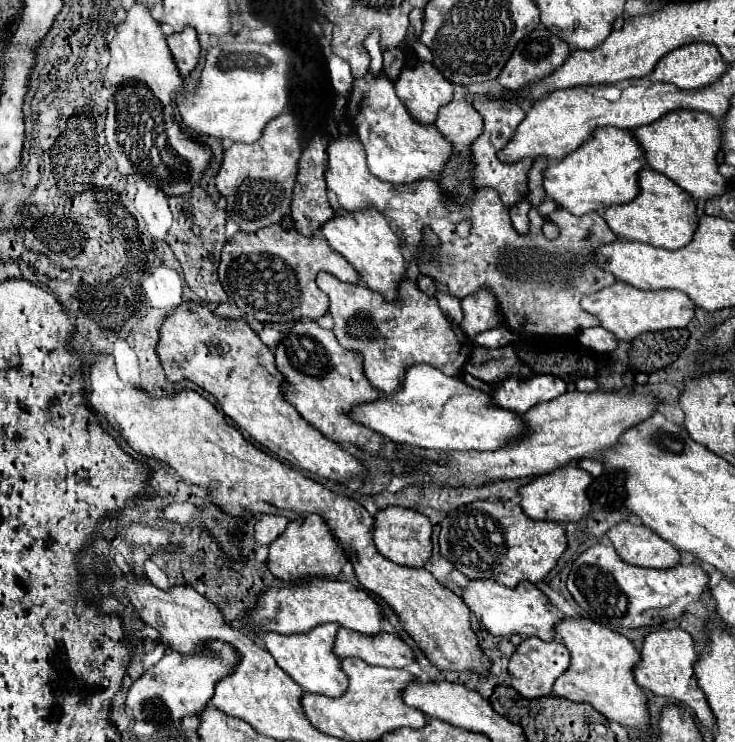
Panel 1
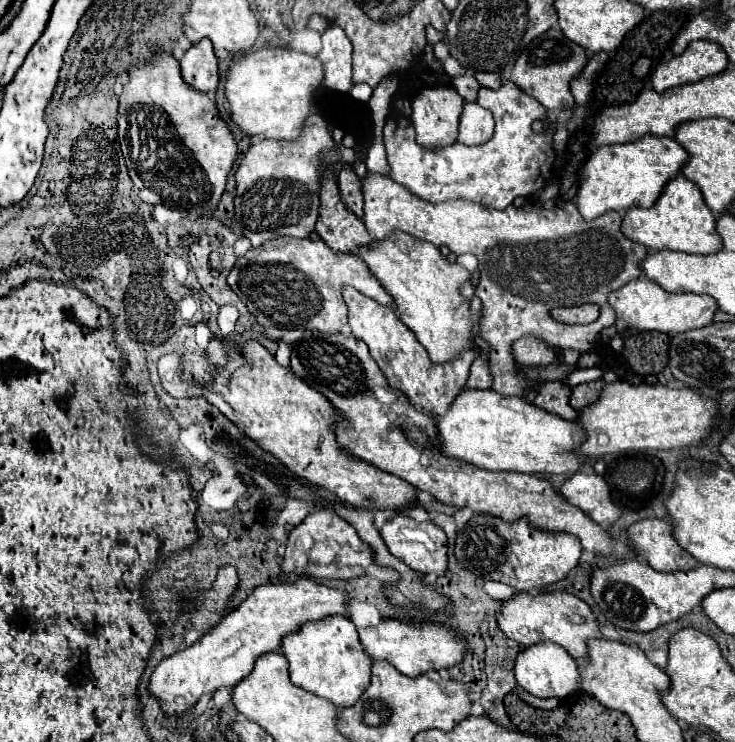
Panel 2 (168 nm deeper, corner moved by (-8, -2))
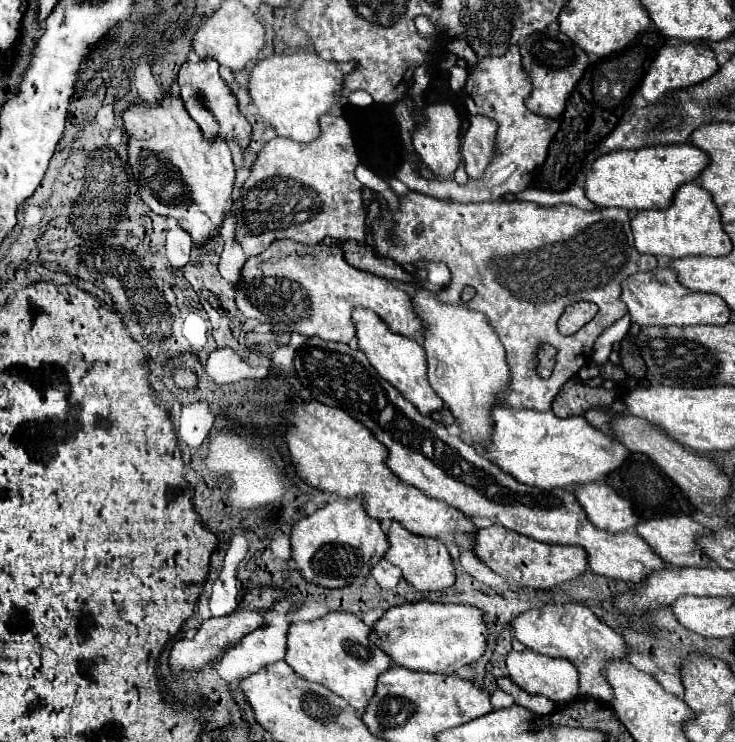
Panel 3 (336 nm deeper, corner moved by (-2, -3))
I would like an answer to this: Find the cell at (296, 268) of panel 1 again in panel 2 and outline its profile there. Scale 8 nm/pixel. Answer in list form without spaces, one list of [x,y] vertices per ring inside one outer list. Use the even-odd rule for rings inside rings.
[[[280,237],[264,243],[262,247],[252,247],[244,257],[240,257],[234,269],[228,275],[230,289],[240,297],[240,301],[248,307],[248,311],[256,317],[262,327],[278,327],[278,329],[316,329],[320,333],[336,335],[348,323],[348,309],[342,299],[342,287],[350,285],[358,289],[366,297],[374,297],[380,305],[394,305],[390,293],[382,287],[376,275],[368,269],[364,259],[356,253],[344,255],[334,253],[322,239],[294,239],[294,237]]]

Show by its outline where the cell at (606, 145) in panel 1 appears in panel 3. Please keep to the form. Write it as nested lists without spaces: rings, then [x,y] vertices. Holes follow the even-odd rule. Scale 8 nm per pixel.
[[[654,144],[640,150],[612,150],[594,160],[590,174],[586,174],[584,192],[598,208],[662,210],[670,206],[678,186],[696,180],[706,164],[708,156],[692,144]]]

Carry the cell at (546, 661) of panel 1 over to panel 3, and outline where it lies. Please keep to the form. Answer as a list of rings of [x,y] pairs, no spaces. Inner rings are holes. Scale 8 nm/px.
[[[524,650],[524,652],[510,652],[506,658],[506,666],[510,672],[510,680],[528,694],[546,696],[554,702],[568,702],[578,696],[580,690],[578,672],[574,664],[570,664],[566,658],[552,658],[552,656],[536,654],[532,650]]]

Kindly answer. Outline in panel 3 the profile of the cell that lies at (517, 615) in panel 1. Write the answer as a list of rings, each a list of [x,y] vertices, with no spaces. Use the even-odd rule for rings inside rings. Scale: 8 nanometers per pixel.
[[[548,604],[542,610],[526,610],[510,620],[510,628],[514,638],[520,640],[526,648],[570,660],[580,674],[580,694],[594,696],[600,700],[610,700],[610,686],[602,674],[604,664],[608,658],[622,658],[624,656],[624,640],[618,636],[610,626],[602,624],[586,606],[582,604]]]

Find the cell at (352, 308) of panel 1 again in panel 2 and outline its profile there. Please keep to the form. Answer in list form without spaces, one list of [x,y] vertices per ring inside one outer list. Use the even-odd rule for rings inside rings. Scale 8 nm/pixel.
[[[344,287],[342,293],[348,305],[348,325],[352,329],[352,335],[368,345],[370,355],[374,357],[378,367],[384,371],[388,383],[404,391],[412,405],[436,417],[444,415],[450,409],[454,397],[464,387],[470,375],[470,365],[476,357],[476,351],[466,351],[464,355],[460,355],[460,359],[456,359],[456,363],[444,363],[444,367],[436,367],[430,363],[428,353],[418,343],[414,333],[396,317],[392,307],[378,305],[374,299],[364,297],[360,291],[352,287]]]

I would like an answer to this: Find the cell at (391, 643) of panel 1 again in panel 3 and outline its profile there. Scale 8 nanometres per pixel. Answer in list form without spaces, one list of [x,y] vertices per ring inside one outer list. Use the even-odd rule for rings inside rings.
[[[410,602],[386,610],[384,616],[372,624],[370,642],[378,644],[394,664],[412,672],[454,674],[460,666],[480,660],[486,636],[486,624],[482,622],[478,608],[440,602]]]

